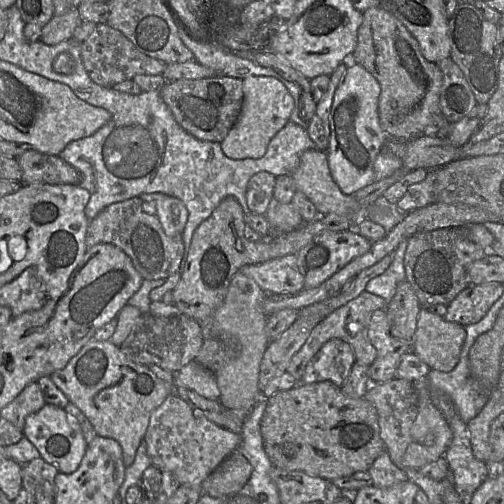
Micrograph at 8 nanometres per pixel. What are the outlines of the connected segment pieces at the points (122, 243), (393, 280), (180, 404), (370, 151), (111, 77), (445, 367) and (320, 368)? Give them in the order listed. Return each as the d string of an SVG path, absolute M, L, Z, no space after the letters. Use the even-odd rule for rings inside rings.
M140 197L113 203L90 220L86 230L86 250L100 243L113 244L123 250L143 280L166 279L179 269L184 252L182 236L168 236L156 215L142 210Z
M403 240L394 251L394 258L387 270L371 279L365 288L366 292L382 297L389 302L396 293L397 285L405 280L404 256L407 240Z
M170 394L152 413L145 432L144 442L151 464L161 472L172 473L180 486L201 489L203 481L232 453L241 443L239 434L225 430L211 421L203 413L192 409L184 400Z
M351 58L344 64L348 68L334 93L330 110L327 157L335 183L345 195L353 195L375 181L374 162L389 137L379 123L378 81L363 67L352 62Z
M97 24L81 44L81 59L92 81L105 88L113 88L136 75L162 75L166 67L164 62L140 52L120 31L107 24Z
M421 308L417 317L416 330L411 341L410 351L428 365L430 370L450 372L458 362L465 336L463 326L447 322L443 317L431 313L426 308Z
M339 338L328 340L307 364L301 382L329 381L340 388L355 364L352 347Z

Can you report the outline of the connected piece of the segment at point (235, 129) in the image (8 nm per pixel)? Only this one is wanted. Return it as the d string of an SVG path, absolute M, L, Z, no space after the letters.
M266 76L244 79L242 109L236 123L220 143L223 154L233 160L263 157L271 139L290 121L293 108L293 98L279 80Z

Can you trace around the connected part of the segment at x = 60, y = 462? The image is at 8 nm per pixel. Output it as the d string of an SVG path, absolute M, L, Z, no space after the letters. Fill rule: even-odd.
M46 403L39 411L26 418L23 435L38 450L40 458L64 474L71 474L78 468L88 447L77 419L64 408L53 404Z

